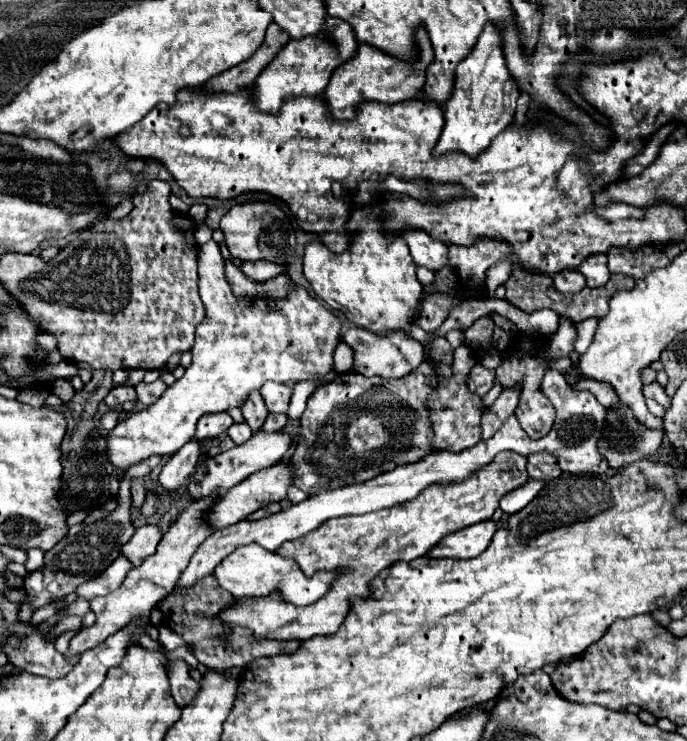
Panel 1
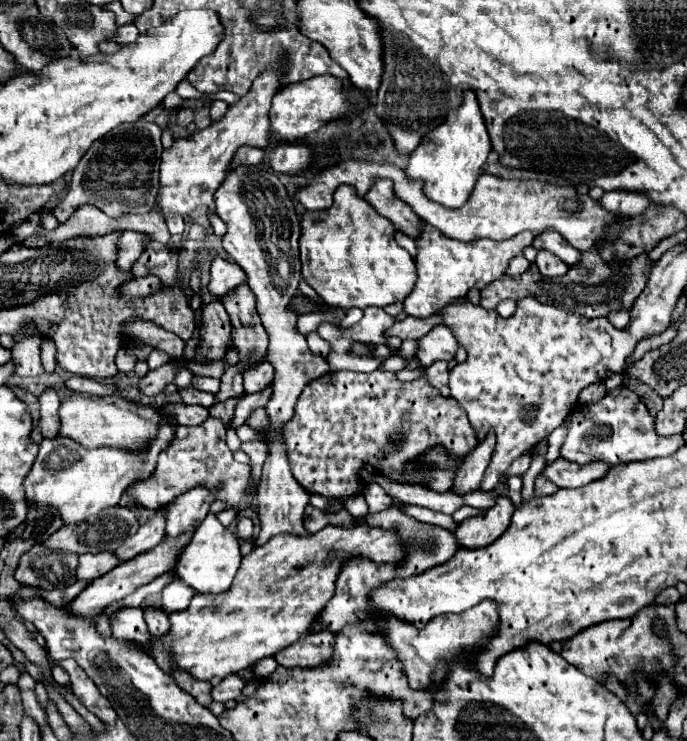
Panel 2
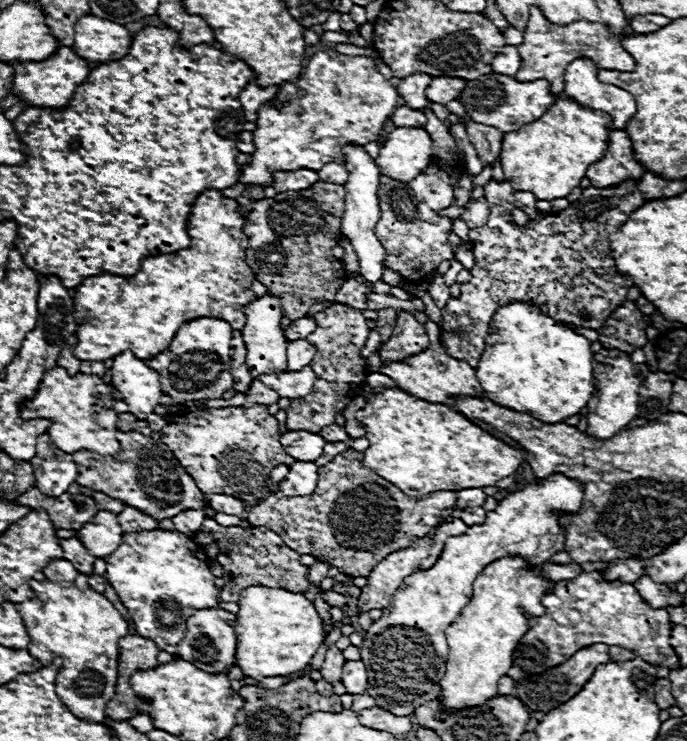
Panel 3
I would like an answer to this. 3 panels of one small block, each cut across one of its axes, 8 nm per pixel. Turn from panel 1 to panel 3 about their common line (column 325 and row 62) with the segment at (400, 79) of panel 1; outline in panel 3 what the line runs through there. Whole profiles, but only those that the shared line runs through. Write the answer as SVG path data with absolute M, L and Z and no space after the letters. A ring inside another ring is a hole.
M90 14L76 22L76 36L72 48L90 64L118 60L128 54L130 44L132 34L120 24L112 24Z

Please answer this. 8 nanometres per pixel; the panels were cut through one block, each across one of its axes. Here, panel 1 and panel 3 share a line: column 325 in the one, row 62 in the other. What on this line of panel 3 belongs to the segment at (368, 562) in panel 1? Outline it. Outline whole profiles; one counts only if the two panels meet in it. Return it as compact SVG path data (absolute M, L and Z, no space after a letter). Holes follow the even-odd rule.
M530 8L530 20L528 28L524 32L524 42L518 46L518 52L522 56L522 68L514 76L520 82L534 82L534 80L548 80L552 94L564 92L564 72L566 66L576 58L592 58L598 68L604 70L620 70L620 72L634 72L636 62L634 58L622 48L620 36L610 34L606 26L600 22L572 22L566 26L556 26L544 18L544 14L538 8Z

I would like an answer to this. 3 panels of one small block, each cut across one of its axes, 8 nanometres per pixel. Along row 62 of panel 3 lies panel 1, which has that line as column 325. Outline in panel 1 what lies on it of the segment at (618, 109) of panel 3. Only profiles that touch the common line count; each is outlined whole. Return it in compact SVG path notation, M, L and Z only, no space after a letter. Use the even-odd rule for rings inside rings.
M258 544L240 546L232 552L232 556L226 556L214 570L216 580L224 590L228 590L236 598L264 598L274 592L278 592L284 600L298 606L308 606L320 600L328 588L332 586L332 580L340 576L340 570L332 572L316 572L314 576L304 576L294 560L288 560L284 556L278 556L276 552L268 552L266 548Z

